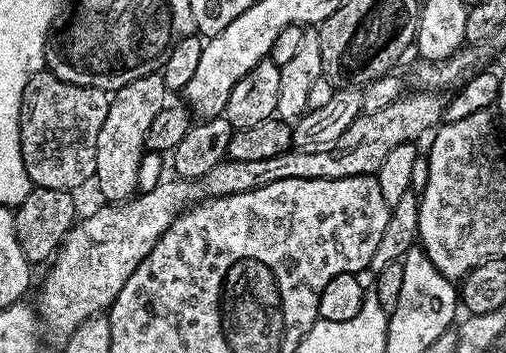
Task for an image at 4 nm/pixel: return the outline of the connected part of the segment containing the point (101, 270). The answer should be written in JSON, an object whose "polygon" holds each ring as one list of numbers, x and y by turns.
{"polygon":[[439,92,418,93,406,93,398,102,379,112,363,112,353,121,351,128,347,128,347,132,343,132,343,136,330,146,290,148,267,160,226,160,198,178,177,178,173,182,163,180,151,188,151,192,138,193,127,202,101,204,94,214,86,218,84,215,74,222,41,282,35,309,44,329,67,336,75,332,83,320,108,311,119,292,123,292,123,284,127,284,131,272,139,268,163,232,167,232,177,215,190,204,204,202,206,198,251,192,255,188,275,184,275,180,376,175,379,164,383,164,391,148,421,140,425,133,428,135,444,119,446,97]]}

